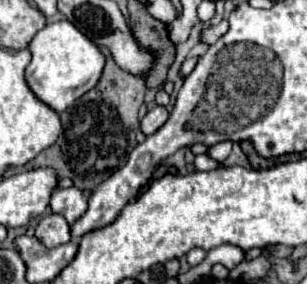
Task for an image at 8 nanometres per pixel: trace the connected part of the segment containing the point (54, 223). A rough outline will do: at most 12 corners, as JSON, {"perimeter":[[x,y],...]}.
{"perimeter":[[46,215],[36,227],[36,239],[58,247],[72,239],[62,215]]}

